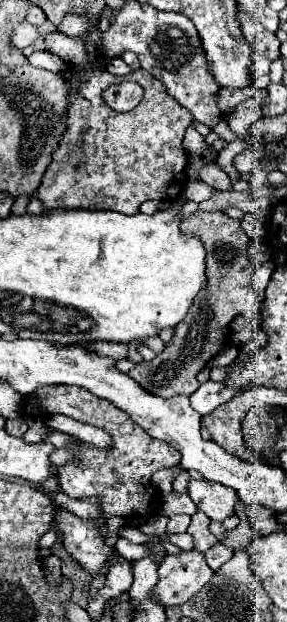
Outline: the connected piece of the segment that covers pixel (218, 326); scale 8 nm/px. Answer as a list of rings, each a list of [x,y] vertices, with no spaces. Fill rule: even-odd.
[[[195,212],[191,218],[183,220],[179,228],[183,234],[197,236],[207,250],[207,286],[195,296],[193,306],[189,308],[183,322],[175,326],[173,338],[169,344],[165,344],[163,352],[157,354],[151,362],[139,362],[133,370],[129,370],[129,376],[139,386],[161,398],[171,398],[179,394],[191,396],[199,388],[199,370],[203,370],[207,362],[229,344],[229,324],[235,316],[243,312],[245,296],[249,292],[251,278],[255,272],[247,258],[249,236],[243,232],[239,220],[227,218],[223,212]],[[161,366],[167,370],[161,370]]]

